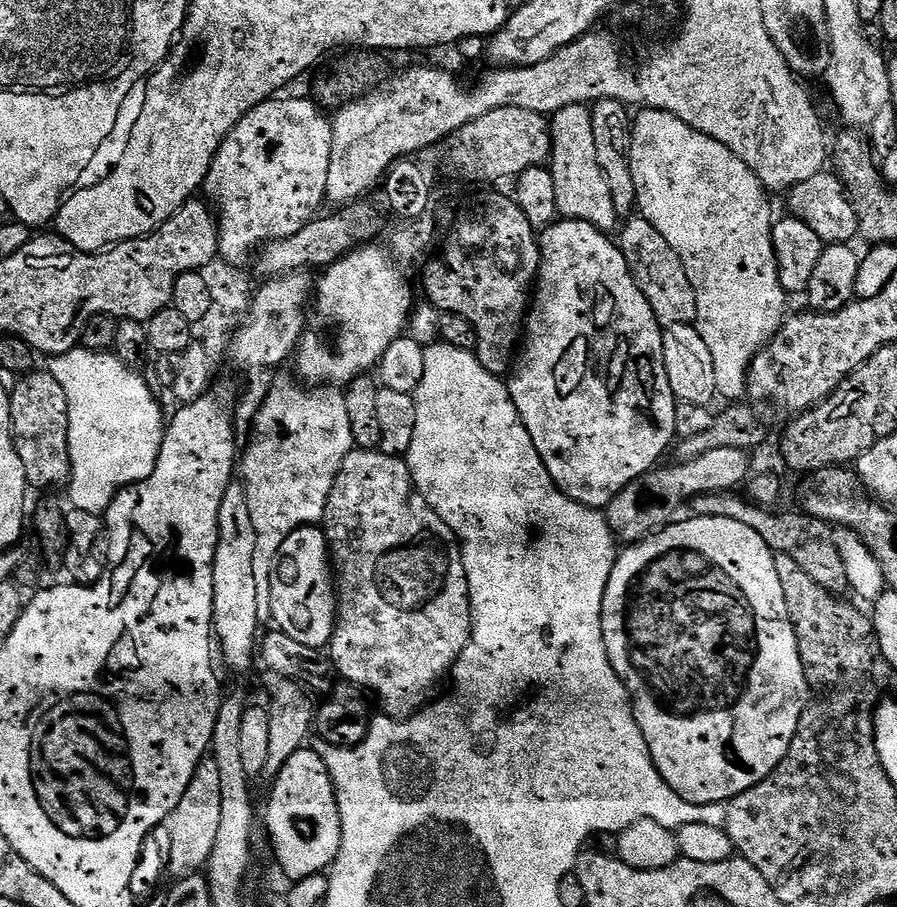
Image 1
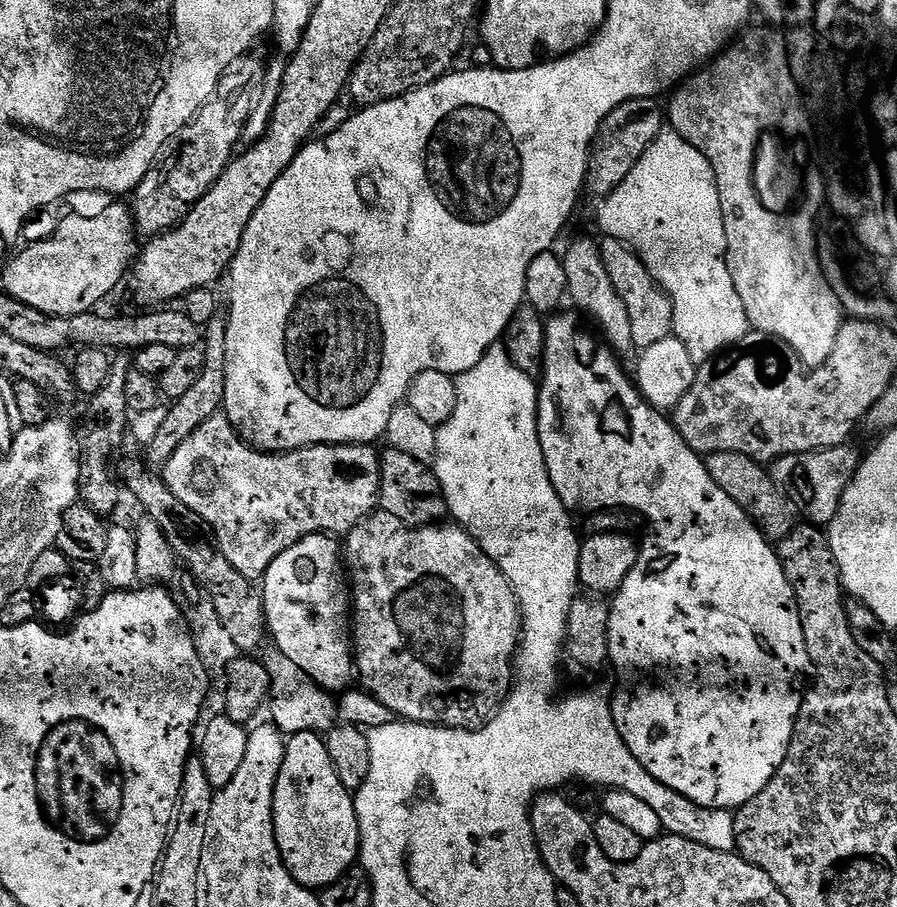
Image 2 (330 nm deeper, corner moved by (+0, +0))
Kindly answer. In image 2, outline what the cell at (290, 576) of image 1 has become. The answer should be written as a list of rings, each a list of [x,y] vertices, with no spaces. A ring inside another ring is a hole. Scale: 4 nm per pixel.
[[[313,534],[303,536],[298,543],[290,546],[282,554],[278,554],[278,558],[274,558],[274,562],[266,570],[262,581],[262,595],[264,598],[264,618],[266,621],[267,631],[274,639],[275,647],[279,648],[282,654],[286,654],[286,658],[290,658],[290,662],[294,662],[294,666],[298,666],[302,670],[306,670],[306,674],[310,674],[310,678],[325,690],[333,690],[332,688],[343,689],[348,679],[354,676],[354,652],[350,647],[350,588],[346,583],[346,572],[342,567],[342,548],[339,543],[335,544],[333,537],[328,534]]]

